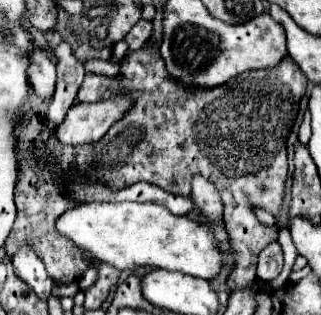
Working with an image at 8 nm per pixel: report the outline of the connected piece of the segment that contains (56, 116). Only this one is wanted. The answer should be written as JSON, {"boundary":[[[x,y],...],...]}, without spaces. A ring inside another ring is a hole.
{"boundary":[[[60,42],[56,46],[56,56],[58,56],[58,84],[56,84],[56,94],[52,98],[52,104],[48,108],[48,114],[44,118],[44,126],[48,130],[54,130],[74,104],[76,92],[84,80],[84,64],[74,56],[72,48],[68,42]]]}

